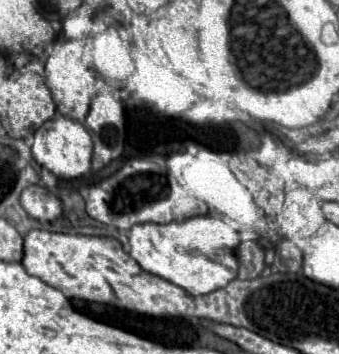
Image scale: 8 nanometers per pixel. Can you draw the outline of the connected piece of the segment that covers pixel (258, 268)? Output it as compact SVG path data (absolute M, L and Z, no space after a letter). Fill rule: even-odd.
M241 243L241 251L237 251L237 255L241 255L241 279L255 279L265 269L265 249L257 243Z

